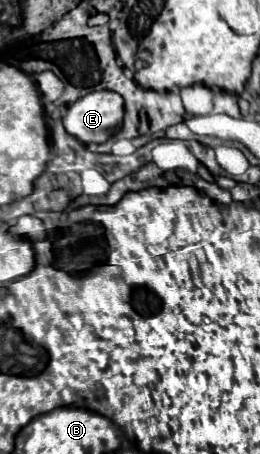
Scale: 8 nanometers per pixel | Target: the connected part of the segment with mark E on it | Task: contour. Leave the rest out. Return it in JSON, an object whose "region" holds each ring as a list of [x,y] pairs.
{"region":[[[112,90],[90,92],[68,106],[64,128],[80,142],[106,142],[122,124],[124,100]]]}

